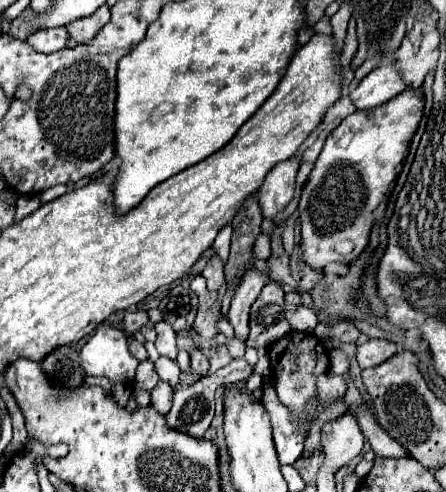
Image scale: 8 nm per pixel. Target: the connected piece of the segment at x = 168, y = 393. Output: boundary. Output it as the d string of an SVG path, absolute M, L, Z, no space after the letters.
M158 381L158 385L154 387L154 391L152 391L152 399L150 399L150 405L158 411L158 413L162 413L162 415L166 415L168 413L168 409L172 407L172 387L168 385L168 383L164 383L164 381Z

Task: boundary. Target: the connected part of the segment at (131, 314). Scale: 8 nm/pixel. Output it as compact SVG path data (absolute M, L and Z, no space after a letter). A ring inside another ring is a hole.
M140 309L140 311L128 311L128 313L124 315L124 319L122 319L124 331L126 331L128 335L134 335L136 331L140 331L148 321L150 321L150 319L148 319L148 315L146 315L144 309Z

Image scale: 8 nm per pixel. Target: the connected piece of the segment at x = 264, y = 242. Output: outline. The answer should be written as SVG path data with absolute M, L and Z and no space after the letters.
M260 233L254 245L254 260L267 260L271 256L270 236L266 233Z

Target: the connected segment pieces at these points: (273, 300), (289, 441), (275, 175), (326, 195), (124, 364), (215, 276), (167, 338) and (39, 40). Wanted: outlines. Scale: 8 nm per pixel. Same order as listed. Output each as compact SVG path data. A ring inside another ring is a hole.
M268 283L250 309L250 339L256 339L262 331L282 321L284 313L284 291L276 283Z
M268 381L268 387L264 389L262 395L262 405L266 409L266 413L270 415L270 425L272 425L272 441L278 453L278 459L282 465L292 465L300 453L302 453L302 443L304 443L304 435L306 429L296 425L290 417L290 411L276 399L276 391L274 391L274 383Z
M292 157L276 165L268 175L260 191L256 193L262 209L262 217L274 221L280 211L288 207L294 197L294 181L300 167L300 157Z
M382 63L370 71L350 97L356 111L328 135L322 155L302 187L298 205L304 261L314 269L324 269L330 261L350 263L362 253L374 221L372 211L388 191L396 175L394 169L404 159L424 113L424 97L410 87L406 89L396 63ZM358 109L370 109L364 111L370 119L362 119L362 111Z
M102 323L80 351L86 375L106 377L110 383L132 383L138 359L128 353L126 333L110 323Z
M212 255L208 265L206 265L206 269L202 271L202 277L208 281L208 289L210 291L218 291L222 287L222 283L224 283L222 269L224 269L224 263L220 261L220 257Z
M158 321L154 325L154 329L158 333L158 337L156 337L156 349L158 349L158 353L166 355L170 359L176 359L178 349L176 349L176 333L174 333L174 329L166 321Z
M56 27L56 29L38 29L34 31L26 43L32 45L38 53L54 53L66 47L68 41L68 31L66 27Z

